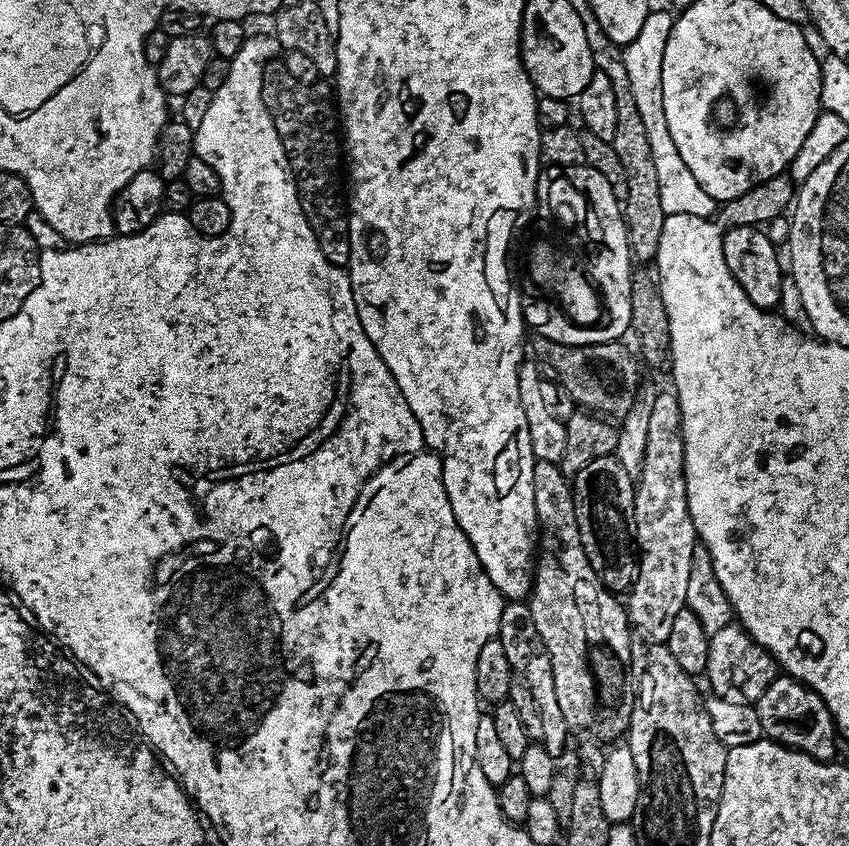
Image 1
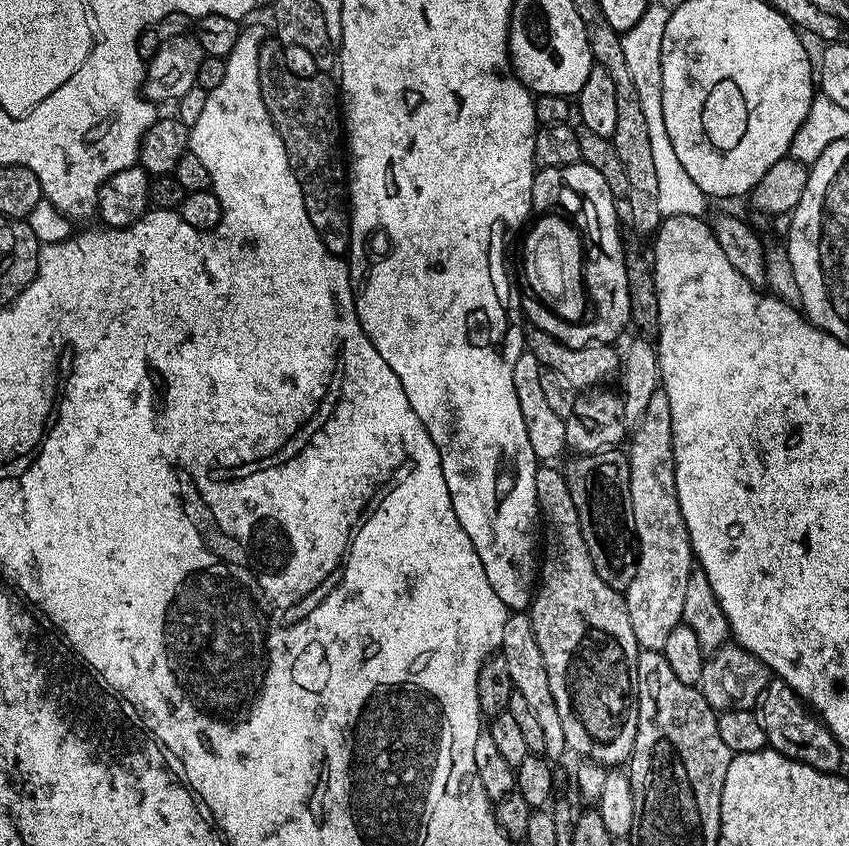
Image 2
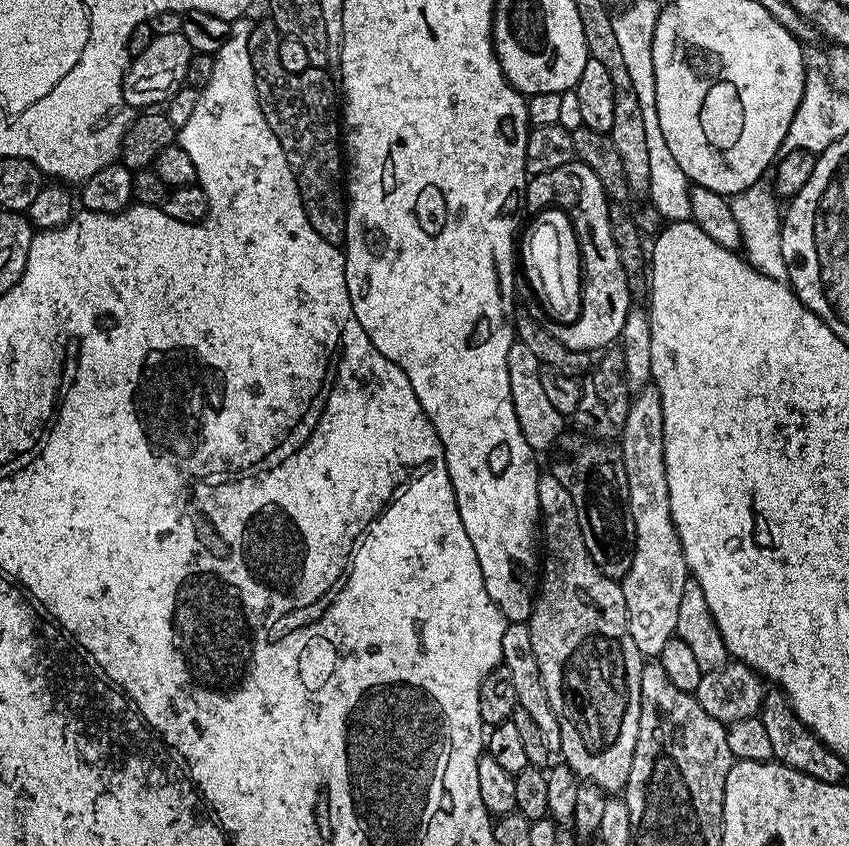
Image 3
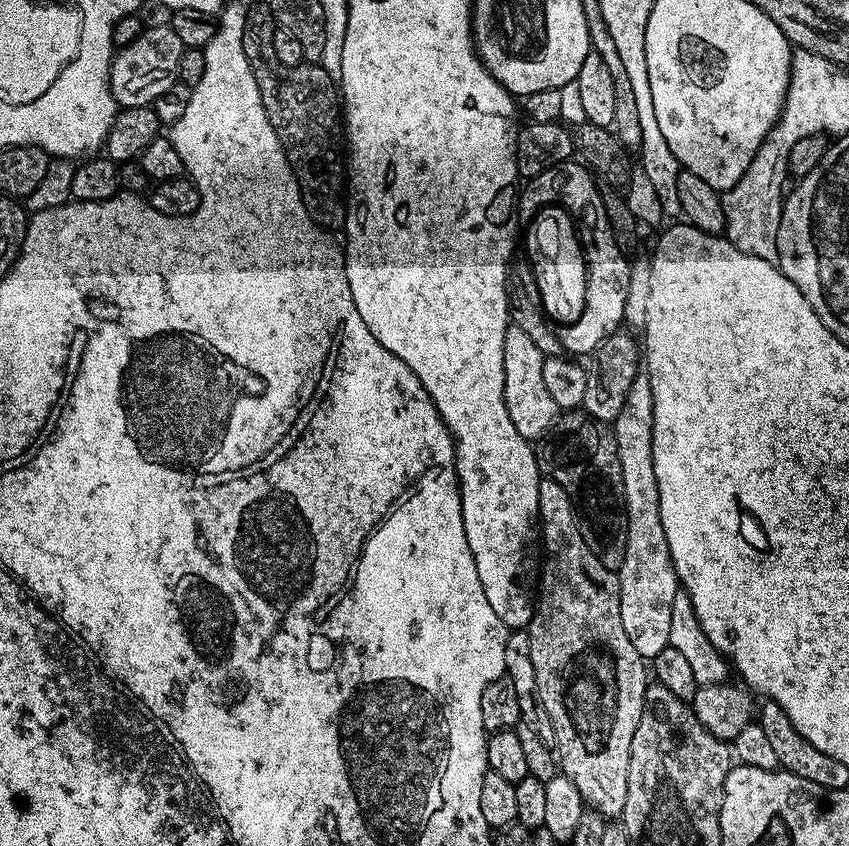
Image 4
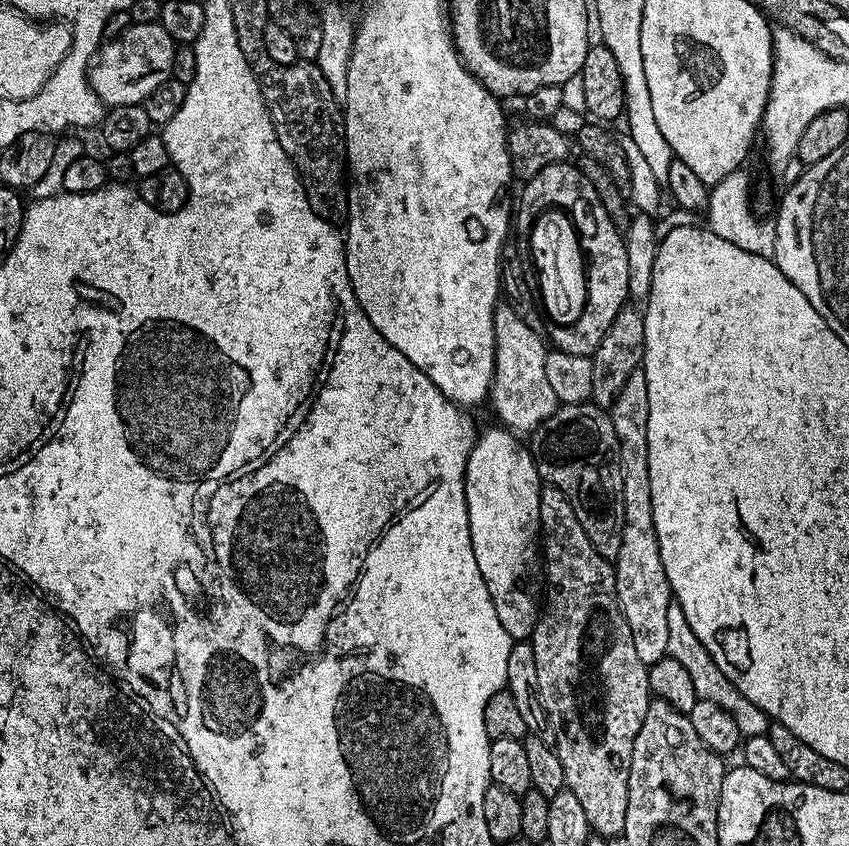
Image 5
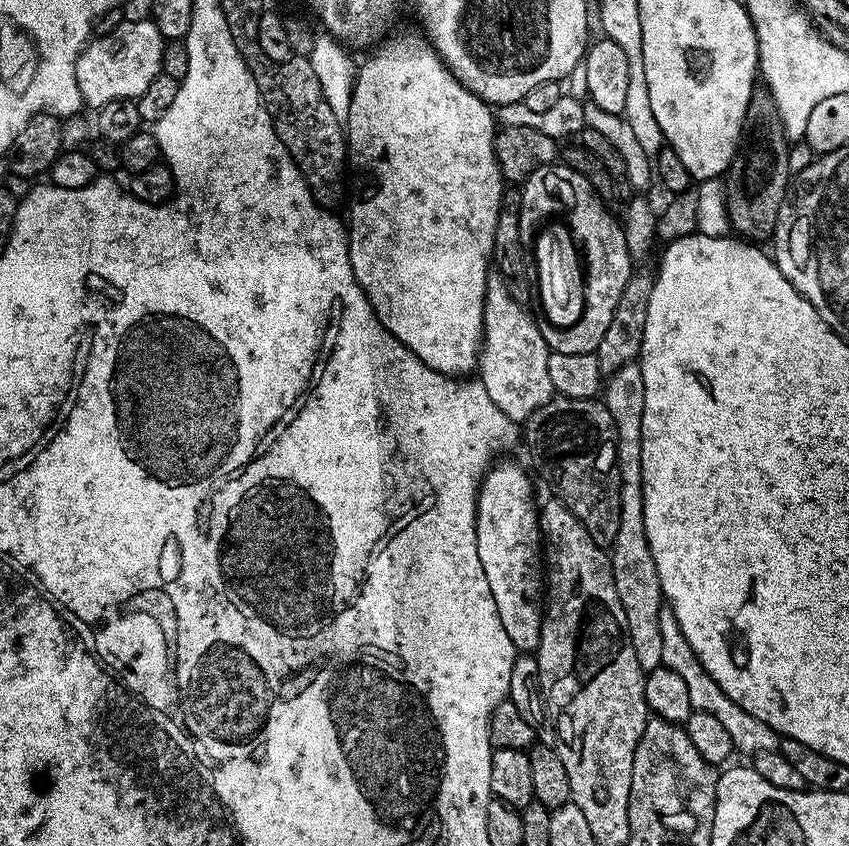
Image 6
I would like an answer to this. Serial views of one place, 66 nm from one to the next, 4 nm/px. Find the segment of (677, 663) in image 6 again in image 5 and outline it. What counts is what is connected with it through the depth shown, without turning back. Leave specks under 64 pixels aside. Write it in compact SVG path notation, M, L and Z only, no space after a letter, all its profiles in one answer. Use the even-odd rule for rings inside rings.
M677 611L666 631L670 633L670 638L666 641L668 655L675 658L689 672L691 680L694 681L697 697L706 702L714 702L714 706L722 706L722 710L726 710L726 714L730 714L730 718L738 722L741 737L766 736L770 723L767 714L758 710L758 706L754 706L754 702L750 702L750 698L743 696L734 686L734 682L730 682L730 678L726 678L722 670L718 670L718 664L714 662L714 658L710 658L710 650L706 650L706 646L698 642L694 630L690 630L690 622L686 622L686 614Z

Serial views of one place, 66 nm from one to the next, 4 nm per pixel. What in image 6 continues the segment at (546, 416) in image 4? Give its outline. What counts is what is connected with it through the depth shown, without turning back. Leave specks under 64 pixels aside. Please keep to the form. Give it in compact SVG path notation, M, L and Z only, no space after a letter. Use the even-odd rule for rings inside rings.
M499 274L488 277L488 289L484 299L484 343L478 361L478 379L490 394L494 406L510 419L523 422L551 400L554 393L547 368L548 344L540 333L541 325L532 321L529 309L519 304L506 290Z

